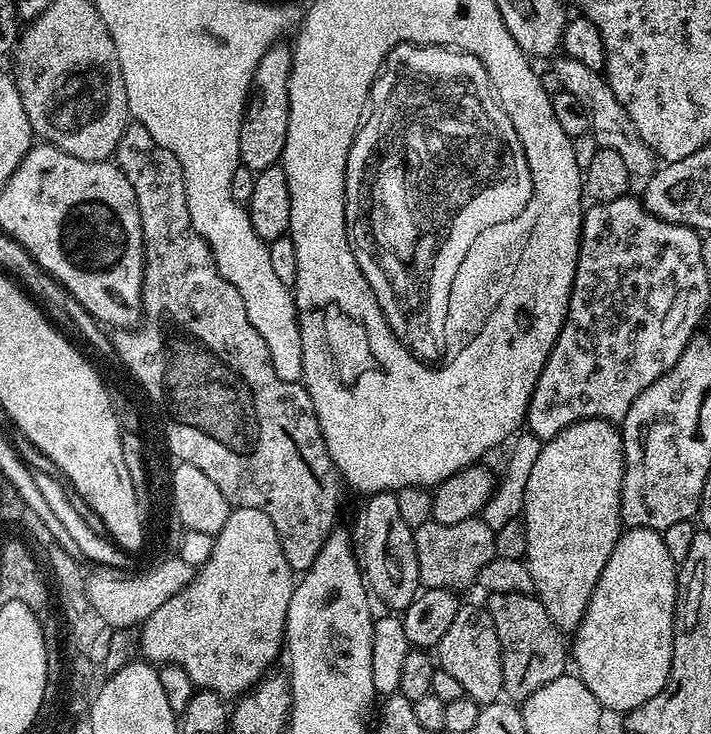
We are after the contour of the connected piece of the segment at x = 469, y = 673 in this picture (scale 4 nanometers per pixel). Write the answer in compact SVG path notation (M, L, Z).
M461 603L454 622L442 634L442 642L434 649L438 667L446 670L462 686L464 695L477 700L481 706L501 699L504 683L502 682L502 654L498 642L498 630L494 630L494 618L490 618L487 607Z

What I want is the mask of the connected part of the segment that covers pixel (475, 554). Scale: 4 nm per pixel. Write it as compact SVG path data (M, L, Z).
M471 516L453 524L430 519L418 526L412 537L418 554L418 574L424 588L461 590L467 584L475 585L482 566L497 556L496 528L488 525L484 518Z

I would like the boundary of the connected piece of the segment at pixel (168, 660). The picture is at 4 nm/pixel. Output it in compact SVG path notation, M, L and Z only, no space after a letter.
M233 507L226 518L226 526L214 537L210 558L199 568L186 590L174 594L174 598L158 606L158 610L144 620L139 629L139 655L156 666L177 664L197 689L215 692L221 698L239 698L252 691L269 675L271 668L268 667L279 656L281 659L293 587L294 573L286 562L282 542L278 542L274 522L270 522L262 510Z

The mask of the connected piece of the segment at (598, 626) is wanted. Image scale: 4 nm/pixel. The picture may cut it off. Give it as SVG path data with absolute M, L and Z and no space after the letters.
M649 528L621 531L618 542L594 586L594 594L586 606L586 614L577 626L574 639L574 668L590 694L598 698L601 709L627 714L642 702L650 702L666 686L674 642L672 625L676 615L676 577L678 566L666 550L663 535Z

